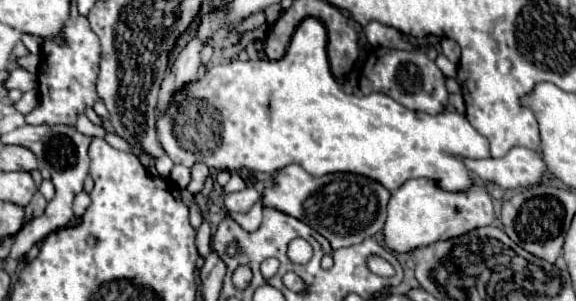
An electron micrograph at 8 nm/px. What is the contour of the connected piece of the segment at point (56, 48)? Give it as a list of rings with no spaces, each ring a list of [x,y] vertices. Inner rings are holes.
[[[78,16],[60,30],[58,38],[60,40],[44,38],[42,42],[42,66],[38,74],[38,92],[42,102],[38,102],[38,106],[26,114],[26,124],[74,126],[76,116],[98,100],[96,76],[100,64],[100,42],[88,24],[88,18]]]

